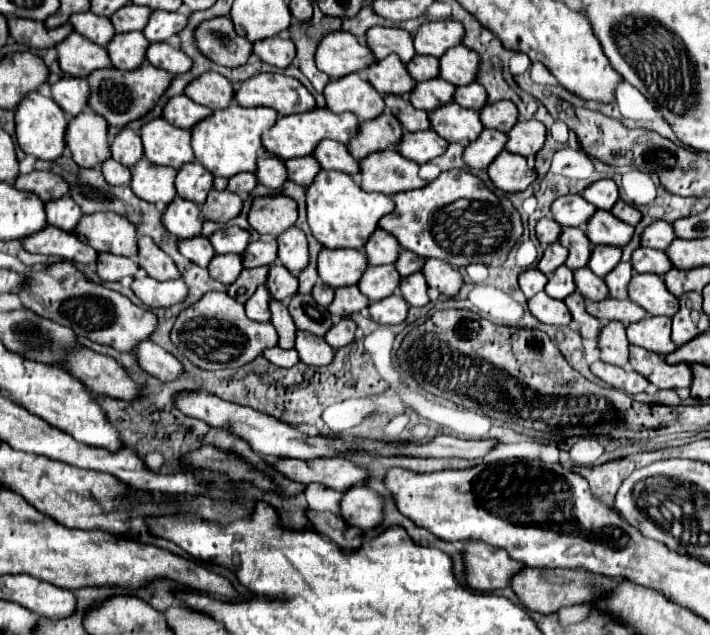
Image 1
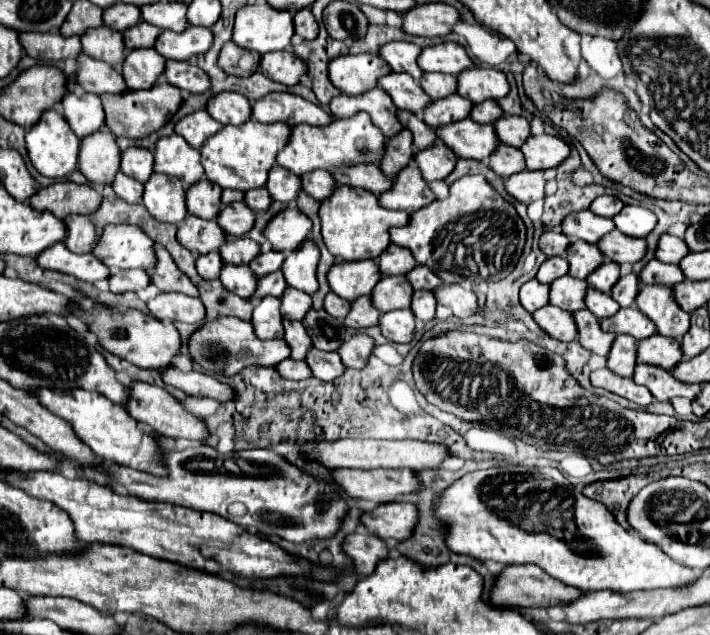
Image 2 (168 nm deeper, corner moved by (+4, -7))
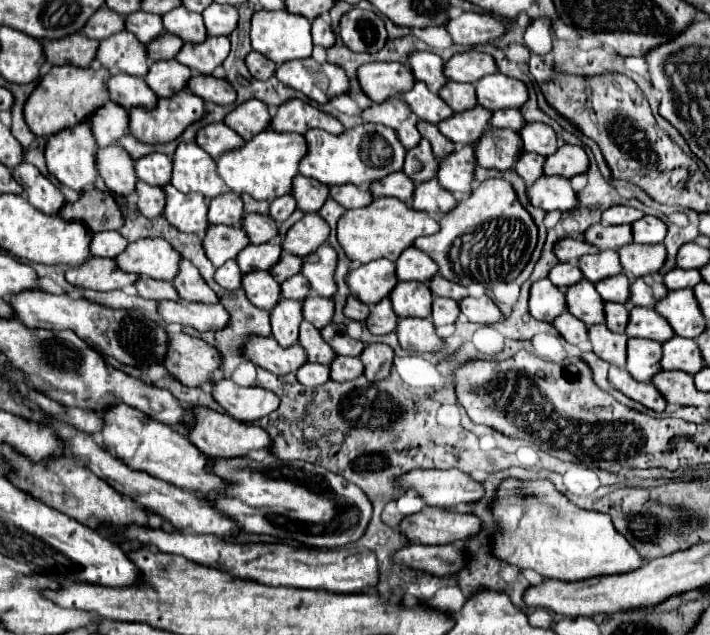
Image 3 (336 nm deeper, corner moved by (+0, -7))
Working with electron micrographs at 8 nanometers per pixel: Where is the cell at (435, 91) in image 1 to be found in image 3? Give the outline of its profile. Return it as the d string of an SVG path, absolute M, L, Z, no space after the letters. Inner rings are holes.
M476 105L474 109L462 111L462 113L454 113L452 117L440 121L438 129L442 135L446 135L452 141L458 143L476 143L476 139L484 133L484 129L488 127L488 119L492 117L492 111Z

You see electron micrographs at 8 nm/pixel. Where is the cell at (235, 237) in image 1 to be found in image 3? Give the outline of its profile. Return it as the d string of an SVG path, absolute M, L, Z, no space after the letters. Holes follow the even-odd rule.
M262 243L262 245L252 245L244 247L238 257L236 263L240 265L242 271L256 271L256 269L268 269L272 267L278 259L280 259L282 247L274 245L274 243Z

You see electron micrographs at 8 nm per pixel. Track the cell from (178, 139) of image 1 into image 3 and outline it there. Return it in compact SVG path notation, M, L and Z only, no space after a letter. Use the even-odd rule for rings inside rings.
M180 143L172 155L172 185L180 191L196 191L212 199L226 191L216 173L214 159L196 143Z

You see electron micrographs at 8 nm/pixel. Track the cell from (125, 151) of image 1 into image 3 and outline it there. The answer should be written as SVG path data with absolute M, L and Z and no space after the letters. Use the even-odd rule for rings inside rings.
M150 153L150 155L136 159L134 169L136 169L136 175L140 181L162 187L164 183L170 183L172 159L164 153Z

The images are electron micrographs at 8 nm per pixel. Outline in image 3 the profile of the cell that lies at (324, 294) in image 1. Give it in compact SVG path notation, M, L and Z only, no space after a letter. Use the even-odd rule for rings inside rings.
M350 295L350 297L346 299L346 305L344 305L344 315L346 315L346 317L364 321L364 319L368 317L368 311L370 311L370 307L364 305L364 303L360 303L354 295Z

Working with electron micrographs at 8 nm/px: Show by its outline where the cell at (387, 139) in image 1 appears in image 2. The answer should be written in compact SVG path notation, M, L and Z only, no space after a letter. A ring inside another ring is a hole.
M404 129L402 133L398 133L394 139L388 139L388 147L386 147L386 155L382 159L380 169L386 175L396 175L396 171L402 171L410 161L414 159L414 151L412 151L412 133L408 129Z

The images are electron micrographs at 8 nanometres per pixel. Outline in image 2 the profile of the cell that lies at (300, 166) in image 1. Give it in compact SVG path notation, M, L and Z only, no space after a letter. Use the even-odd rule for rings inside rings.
M312 171L310 175L302 175L304 191L318 201L328 199L328 195L332 195L336 185L338 183L336 183L336 179L332 177L330 171Z

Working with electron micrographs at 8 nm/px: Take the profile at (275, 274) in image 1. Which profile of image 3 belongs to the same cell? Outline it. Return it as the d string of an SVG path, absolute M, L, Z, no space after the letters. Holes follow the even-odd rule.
M306 297L302 301L302 317L306 321L310 321L316 329L324 327L324 323L332 321L332 313L334 313L334 303L332 299L324 299L324 297Z

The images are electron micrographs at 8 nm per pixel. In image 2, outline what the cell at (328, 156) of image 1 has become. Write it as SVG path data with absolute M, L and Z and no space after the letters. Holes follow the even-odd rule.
M356 165L356 167L342 167L334 169L332 175L340 185L348 187L362 187L372 191L374 195L382 195L392 185L392 177L386 177L380 167L376 165Z

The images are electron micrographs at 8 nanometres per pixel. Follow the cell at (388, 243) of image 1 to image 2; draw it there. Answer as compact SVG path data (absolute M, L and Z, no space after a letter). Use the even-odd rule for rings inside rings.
M390 245L384 255L378 259L382 275L406 275L416 267L416 259L412 259L412 253L400 245Z

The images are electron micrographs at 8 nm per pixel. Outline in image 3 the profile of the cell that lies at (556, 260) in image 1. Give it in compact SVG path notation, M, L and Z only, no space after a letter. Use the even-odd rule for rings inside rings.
M558 263L558 265L554 265L554 267L550 269L548 279L550 279L556 287L566 289L566 287L570 287L572 283L578 283L578 281L582 279L582 273L580 273L580 269L578 269L574 263Z

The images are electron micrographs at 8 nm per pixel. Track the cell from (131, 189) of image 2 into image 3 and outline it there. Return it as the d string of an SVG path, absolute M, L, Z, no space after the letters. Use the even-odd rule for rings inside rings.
M144 181L136 183L136 207L142 215L146 217L156 217L162 213L162 205L164 205L164 193L160 191L160 187L152 187Z

